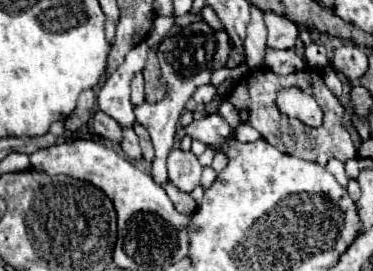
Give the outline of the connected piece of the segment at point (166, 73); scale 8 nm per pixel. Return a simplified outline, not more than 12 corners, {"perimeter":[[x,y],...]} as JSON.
{"perimeter":[[194,21],[156,53],[168,83],[160,103],[134,107],[168,181],[166,155],[196,87],[226,65],[230,37]]}

